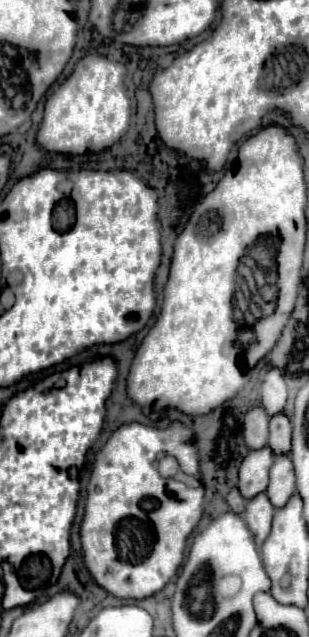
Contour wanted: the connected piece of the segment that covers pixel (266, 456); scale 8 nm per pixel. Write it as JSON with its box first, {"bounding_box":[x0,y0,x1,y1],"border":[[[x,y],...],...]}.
{"bounding_box":[239,446,275,498],"border":[[[263,446],[261,450],[251,450],[239,468],[239,490],[243,498],[253,498],[259,492],[267,490],[269,484],[269,468],[275,460],[275,454],[269,446]]]}

